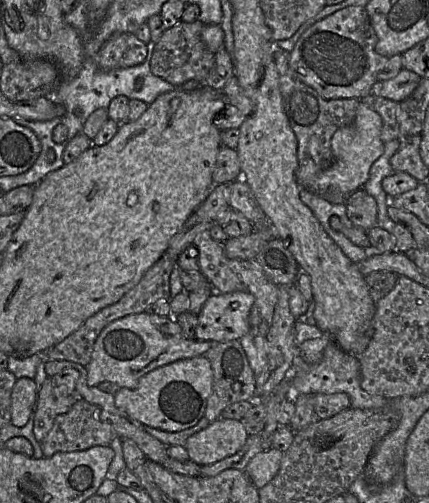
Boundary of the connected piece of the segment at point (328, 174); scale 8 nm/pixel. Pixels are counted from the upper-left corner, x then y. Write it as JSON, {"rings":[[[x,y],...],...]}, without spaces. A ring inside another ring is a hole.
{"rings":[[[360,101],[353,123],[339,128],[331,139],[333,162],[329,168],[322,171],[313,181],[309,191],[322,195],[328,191],[340,191],[352,194],[363,188],[369,179],[372,164],[384,153],[384,143],[381,140],[382,118],[380,115]]]}

